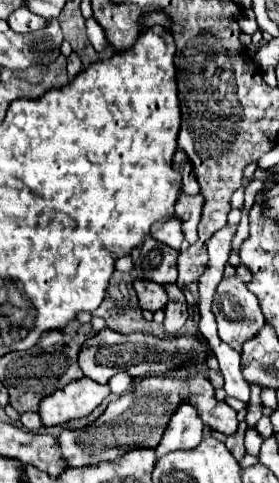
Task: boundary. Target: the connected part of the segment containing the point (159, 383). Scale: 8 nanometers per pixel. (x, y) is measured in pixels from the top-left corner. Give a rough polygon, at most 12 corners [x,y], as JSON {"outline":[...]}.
{"outline":[[205,372],[143,378],[85,430],[63,430],[69,466],[155,448],[181,402],[237,432]]}

